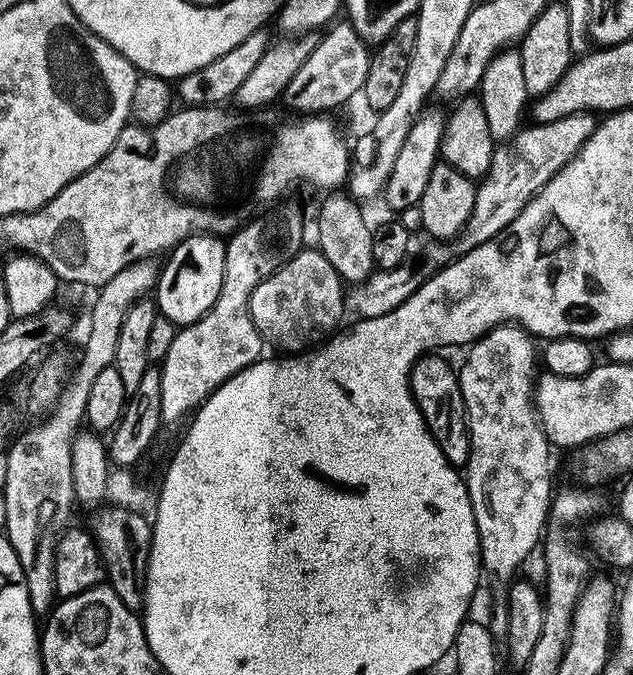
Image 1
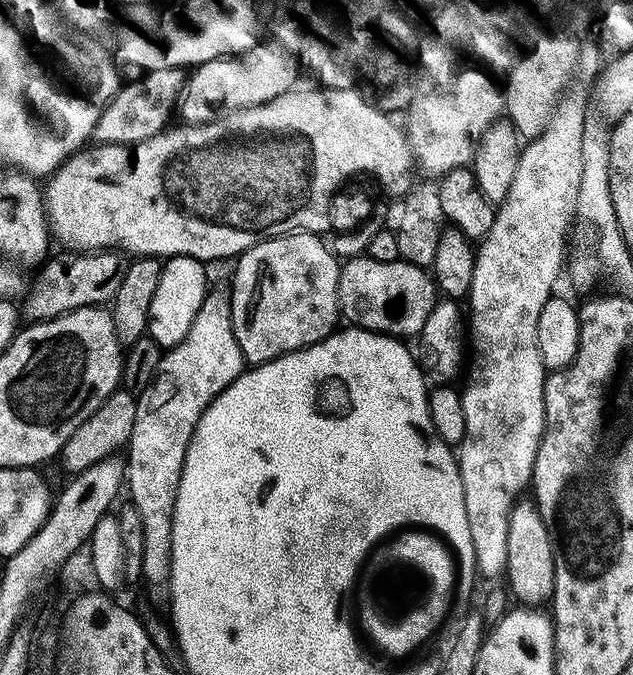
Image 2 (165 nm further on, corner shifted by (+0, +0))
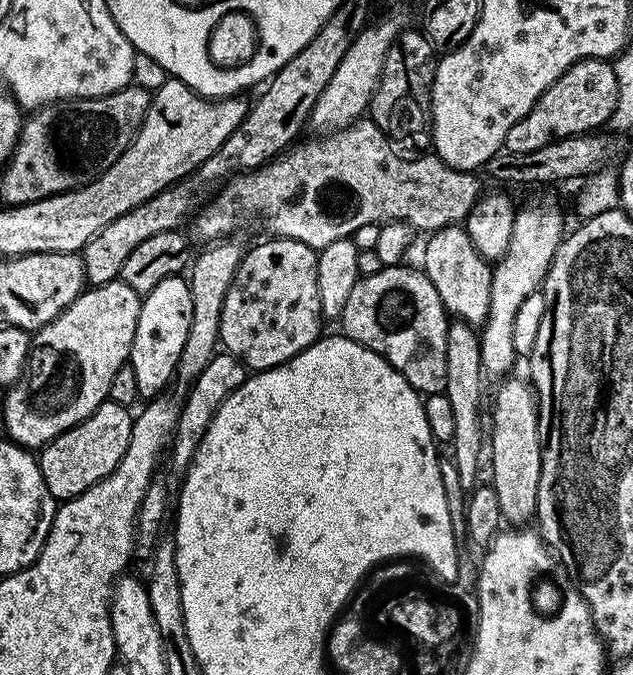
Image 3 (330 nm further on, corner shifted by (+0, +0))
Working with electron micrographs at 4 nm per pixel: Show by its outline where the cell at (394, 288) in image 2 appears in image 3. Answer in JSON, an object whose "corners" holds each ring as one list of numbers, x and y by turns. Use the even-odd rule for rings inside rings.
{"corners":[[406,264,387,265,378,274,363,276,350,290,345,309,340,315,341,333,348,340,356,341,403,371,413,389,421,395,443,392,446,380,446,338,450,318,438,297,438,290,419,267,408,268]]}

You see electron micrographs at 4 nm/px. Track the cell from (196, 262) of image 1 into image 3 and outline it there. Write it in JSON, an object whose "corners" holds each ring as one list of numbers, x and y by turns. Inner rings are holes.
{"corners":[[183,275,162,278,154,290,143,293,130,357,141,397,155,398,161,395,167,389,164,387,168,379,176,376,176,363,180,360,182,346,186,346,191,321,192,286]]}

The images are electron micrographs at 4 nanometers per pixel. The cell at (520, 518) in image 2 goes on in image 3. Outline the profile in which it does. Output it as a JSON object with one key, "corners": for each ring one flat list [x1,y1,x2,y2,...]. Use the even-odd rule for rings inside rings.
{"corners":[[527,379,524,380,508,380,496,392,496,397,492,400,492,479,490,484,496,489,498,502,501,508,501,517,508,518,508,516,532,516,536,512,536,495,540,492,540,471,543,473,546,468,546,460,542,455,542,444,540,448,540,436,542,430,536,424,536,406,537,398,535,391]]}

